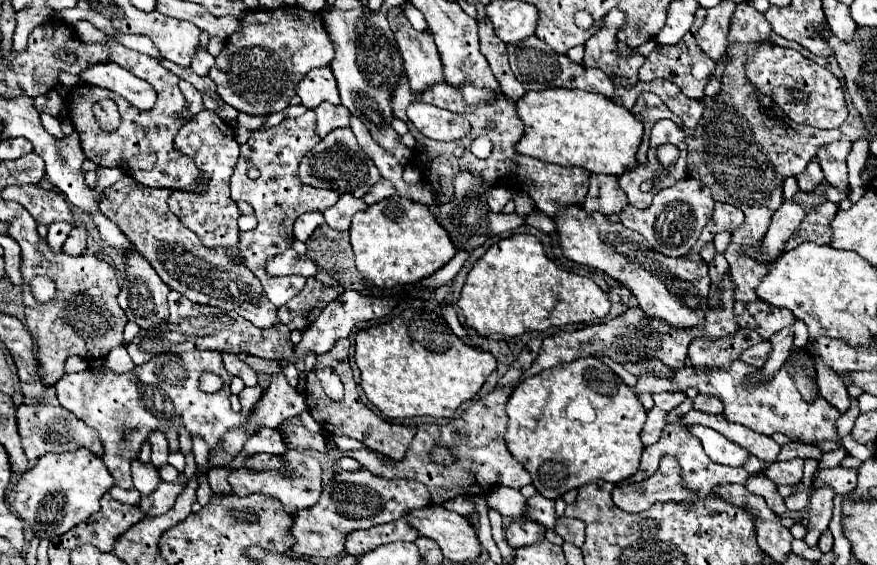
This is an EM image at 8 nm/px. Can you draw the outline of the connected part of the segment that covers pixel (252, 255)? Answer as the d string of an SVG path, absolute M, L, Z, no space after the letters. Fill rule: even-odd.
M306 111L302 117L296 119L284 119L276 127L262 129L254 133L242 147L240 147L240 159L236 163L234 175L230 179L232 187L232 199L234 201L246 201L254 207L258 217L258 227L252 231L240 231L238 251L244 265L260 279L266 297L276 305L284 305L288 299L292 299L306 283L306 278L280 277L272 279L270 275L264 275L264 259L270 259L272 255L278 255L280 251L286 251L292 241L292 223L298 215L306 211L326 211L338 201L336 191L328 189L316 189L310 185L304 185L298 179L298 165L302 157L320 141L320 137L314 131L314 111ZM250 167L260 169L258 179L248 179L246 171Z

